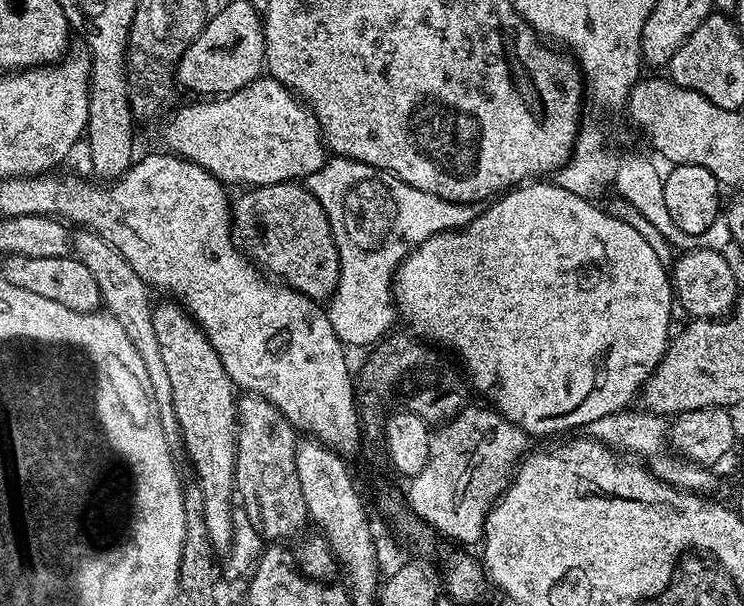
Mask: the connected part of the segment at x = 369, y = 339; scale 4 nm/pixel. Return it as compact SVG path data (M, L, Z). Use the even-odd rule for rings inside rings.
M343 158L329 159L324 167L307 176L306 187L308 193L320 204L324 217L328 219L340 259L336 286L330 293L327 301L329 304L326 304L330 326L334 326L334 334L338 334L340 343L345 346L353 344L360 348L363 344L375 345L389 335L387 332L391 330L392 323L397 323L398 320L391 289L397 266L417 244L429 240L434 234L467 228L474 215L473 205L455 204L434 194L426 194L402 182L390 172Z

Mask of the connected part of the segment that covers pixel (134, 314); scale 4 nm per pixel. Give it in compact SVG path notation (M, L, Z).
M80 230L77 233L72 236L72 252L76 259L82 262L82 266L86 266L90 274L94 274L94 282L98 282L103 307L108 315L113 316L122 326L122 330L126 330L126 338L130 338L134 350L138 350L142 375L152 397L154 415L160 421L164 439L169 445L179 445L180 427L174 414L170 378L166 374L166 365L162 362L162 350L158 350L158 336L154 334L152 321L154 300L148 297L150 289L142 278L138 278L138 274L134 274L126 258L122 258L122 254L118 254L118 250L114 250L114 246L110 246L110 242L106 242L97 232Z

